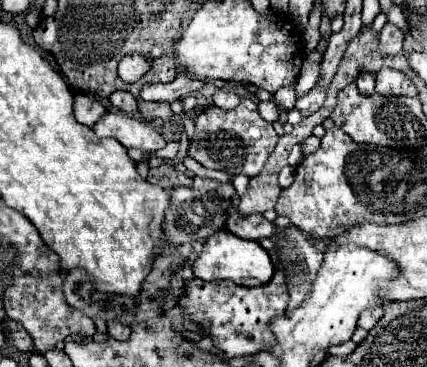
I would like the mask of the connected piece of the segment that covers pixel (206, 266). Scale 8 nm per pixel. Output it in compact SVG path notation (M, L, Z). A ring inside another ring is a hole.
M221 231L205 241L201 255L193 263L193 273L195 273L195 277L199 277L207 283L209 281L233 281L233 283L245 285L245 287L259 287L259 285L265 285L267 281L271 281L275 267L273 267L269 253L257 241L239 239L237 235L233 235L229 231Z

